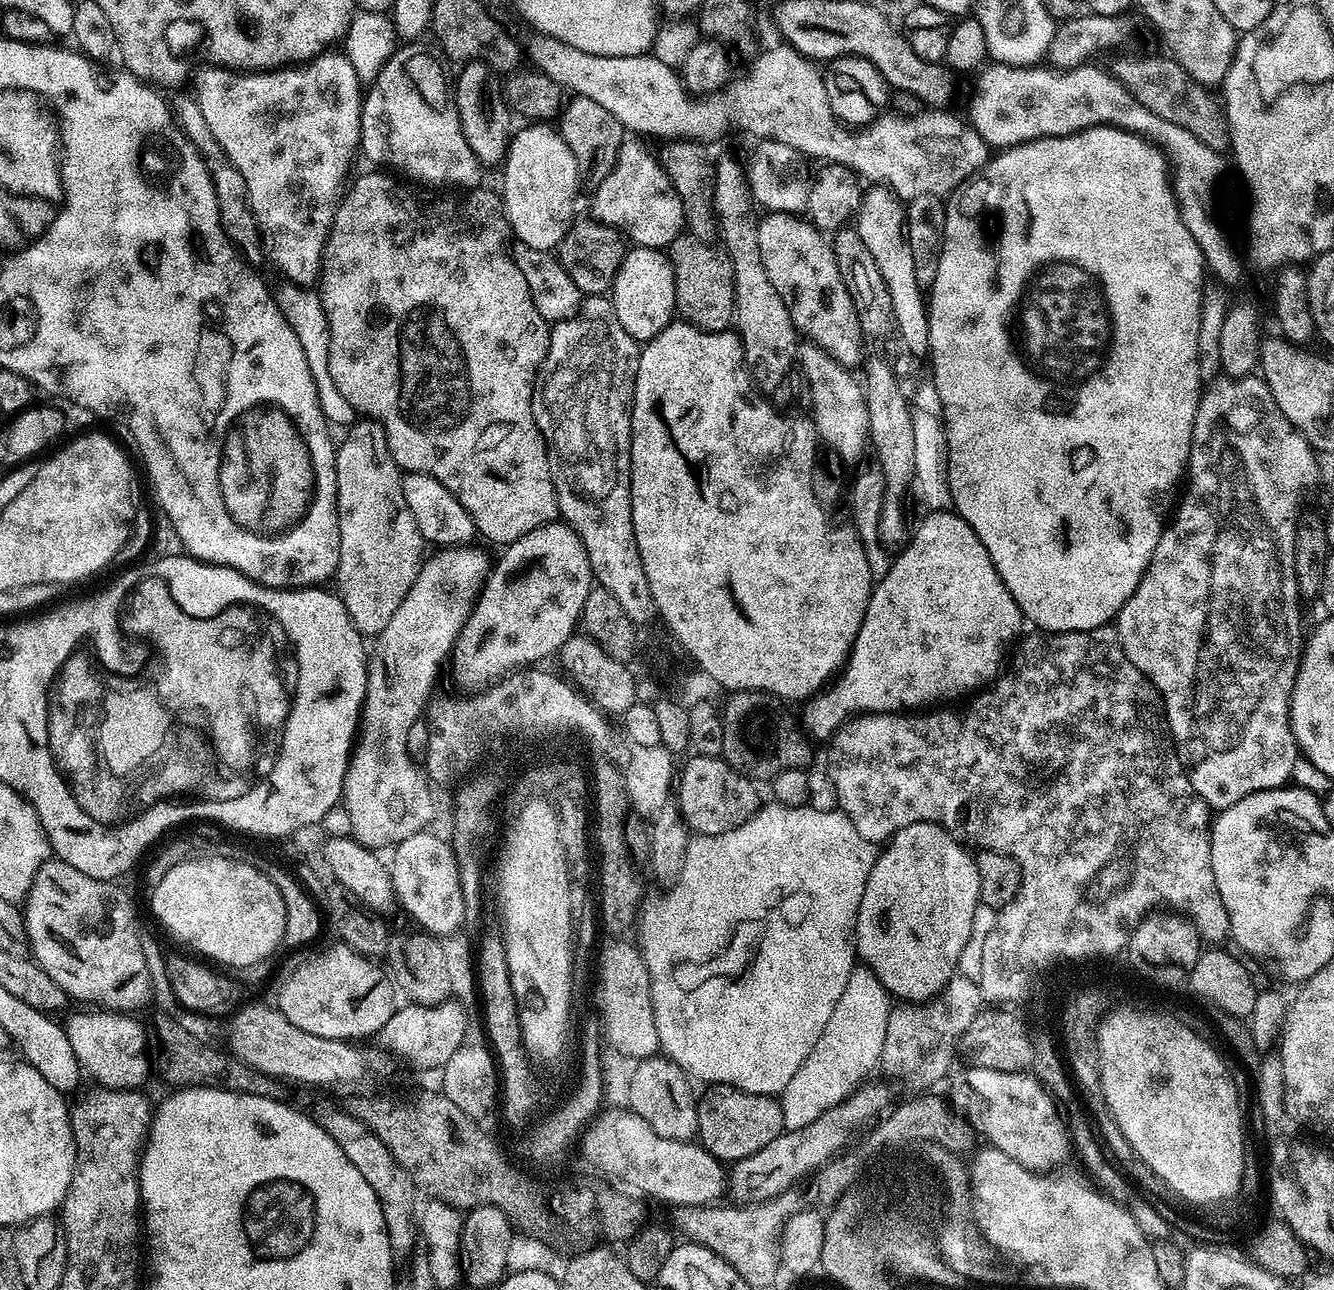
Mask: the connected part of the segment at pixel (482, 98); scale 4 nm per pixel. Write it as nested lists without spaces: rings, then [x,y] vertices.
[[[470,60],[463,65],[464,68],[454,76],[454,99],[458,118],[462,122],[462,134],[466,134],[466,142],[474,150],[481,165],[503,165],[504,157],[508,154],[508,142],[513,135],[513,113],[504,99],[501,89],[492,85],[493,69],[489,68],[484,60]]]

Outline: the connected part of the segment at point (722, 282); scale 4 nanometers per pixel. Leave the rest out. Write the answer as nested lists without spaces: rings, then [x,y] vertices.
[[[691,234],[674,238],[670,245],[670,259],[674,270],[674,294],[676,311],[685,324],[692,324],[704,332],[727,332],[734,324],[734,266],[723,247]]]

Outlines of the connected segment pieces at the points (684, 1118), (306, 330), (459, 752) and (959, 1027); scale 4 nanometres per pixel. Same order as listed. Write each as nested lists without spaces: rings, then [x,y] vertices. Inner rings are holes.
[[[657,1054],[639,1061],[630,1079],[627,1092],[627,1107],[638,1113],[643,1120],[650,1122],[650,1130],[654,1134],[662,1134],[662,1138],[691,1141],[697,1135],[696,1106],[697,1093],[692,1093],[693,1081],[687,1072],[677,1066],[673,1060]]]
[[[293,289],[290,301],[283,303],[284,317],[290,322],[291,329],[298,336],[298,342],[302,345],[303,353],[306,357],[307,365],[310,368],[311,377],[314,378],[315,389],[318,390],[319,406],[324,414],[324,419],[329,425],[349,427],[354,424],[358,418],[355,408],[350,406],[350,402],[338,391],[338,386],[334,383],[334,378],[330,375],[329,368],[329,350],[330,350],[330,332],[329,322],[326,318],[323,299],[312,290]]]
[[[527,668],[511,673],[491,687],[494,694],[482,690],[473,697],[462,696],[458,701],[435,701],[428,710],[430,741],[427,743],[427,750],[422,754],[422,767],[428,779],[438,787],[455,789],[479,767],[477,765],[485,756],[487,759],[494,753],[498,742],[510,734],[546,734],[556,730],[580,728],[580,732],[590,738],[606,738],[606,734],[613,730],[612,724],[608,722],[609,717],[565,677],[560,678],[542,669]]]
[[[957,974],[943,992],[923,1006],[896,1006],[888,1013],[883,1063],[890,1071],[905,1076],[910,1083],[936,1084],[953,1071],[952,1059],[958,1056],[958,1045],[970,1022],[981,1007],[980,996],[972,992],[973,981]]]

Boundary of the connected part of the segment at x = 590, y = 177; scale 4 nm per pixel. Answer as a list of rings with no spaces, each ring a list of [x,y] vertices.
[[[573,95],[571,99],[569,104],[567,101],[560,109],[558,131],[566,146],[570,146],[574,154],[580,184],[584,186],[589,184],[589,189],[595,190],[602,182],[602,178],[606,178],[606,174],[610,174],[610,170],[614,168],[618,150],[624,145],[626,139],[626,130],[620,125],[618,118],[614,118],[610,110],[598,106],[598,102],[577,95]]]

